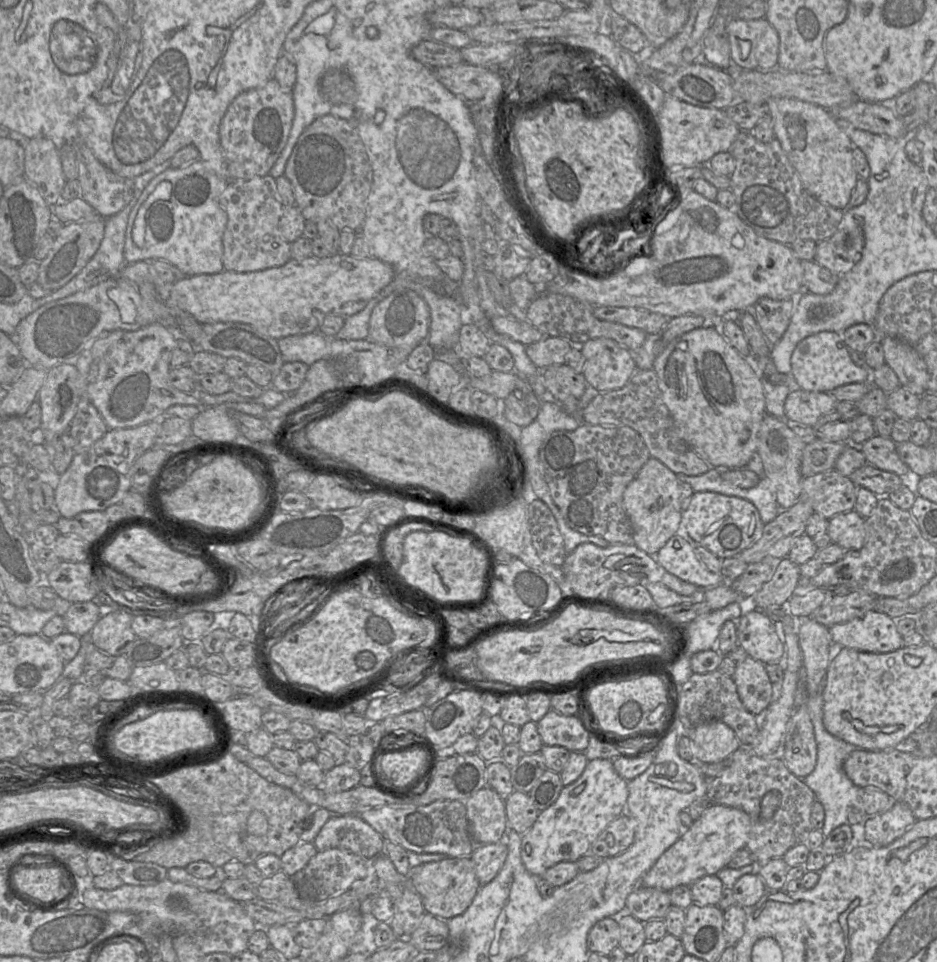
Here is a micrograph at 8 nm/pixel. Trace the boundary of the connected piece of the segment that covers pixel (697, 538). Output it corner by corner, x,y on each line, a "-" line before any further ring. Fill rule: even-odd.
694,492
676,534
695,546
702,546
723,560
740,554
762,535
763,526
757,508
748,500
717,492

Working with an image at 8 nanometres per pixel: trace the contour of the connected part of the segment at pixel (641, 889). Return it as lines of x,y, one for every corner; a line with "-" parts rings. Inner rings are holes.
640,885
628,895
625,912
645,923
651,919
664,919
671,905
669,891

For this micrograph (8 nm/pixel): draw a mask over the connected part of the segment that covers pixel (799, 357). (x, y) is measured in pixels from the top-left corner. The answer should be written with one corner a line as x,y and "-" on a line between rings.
822,331
806,337
797,344
790,361
795,384
802,390
831,393
846,384
870,382
870,370
852,361
842,333

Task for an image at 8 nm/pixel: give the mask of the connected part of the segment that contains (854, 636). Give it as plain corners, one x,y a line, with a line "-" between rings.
876,610
829,627
833,643
863,652
887,653
903,647
896,620

